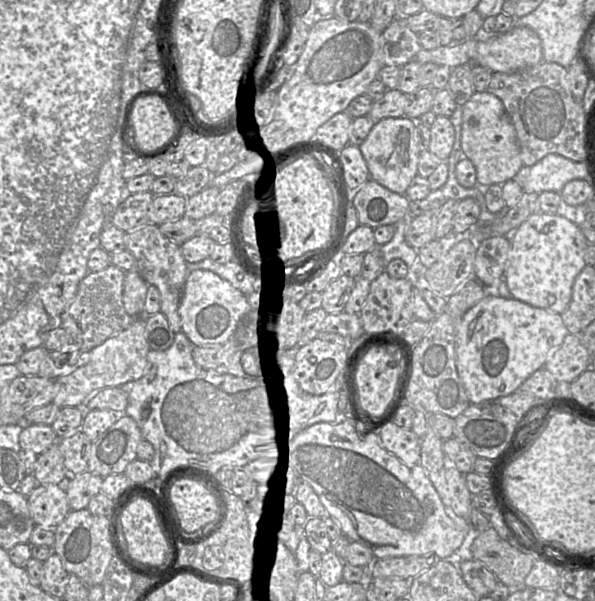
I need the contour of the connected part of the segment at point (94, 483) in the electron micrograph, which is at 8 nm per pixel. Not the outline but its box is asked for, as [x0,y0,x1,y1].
[65,471,103,510]

